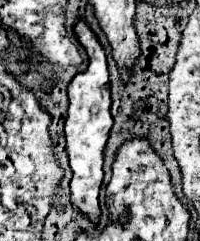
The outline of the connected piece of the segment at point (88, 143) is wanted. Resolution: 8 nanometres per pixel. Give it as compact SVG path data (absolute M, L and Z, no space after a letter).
M80 19L76 23L76 37L80 41L80 45L86 49L90 65L84 73L78 73L68 85L70 107L68 107L68 117L66 117L66 149L70 155L70 167L74 171L74 177L70 181L70 191L72 191L72 205L78 211L78 215L88 217L96 225L100 219L98 191L100 191L102 175L104 175L102 173L102 153L104 153L104 147L108 141L108 133L112 129L110 79L108 79L106 53L84 19Z

